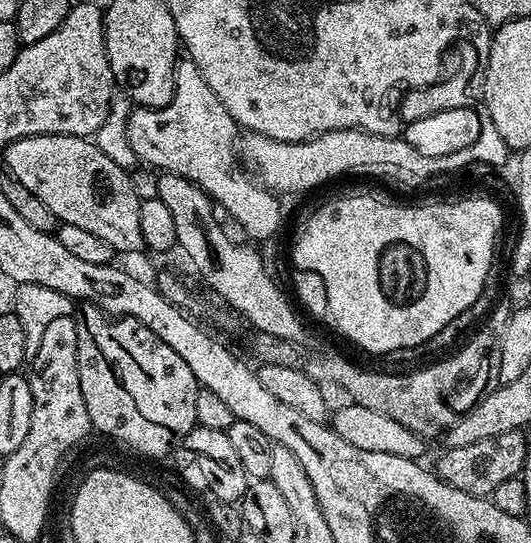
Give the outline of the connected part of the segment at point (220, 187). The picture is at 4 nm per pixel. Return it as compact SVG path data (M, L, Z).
M190 60L176 65L175 91L169 104L154 108L141 106L132 111L127 118L127 142L141 161L156 166L156 171L180 174L196 182L216 207L248 234L248 239L271 238L278 232L283 218L280 199L241 165L237 153L240 127Z

